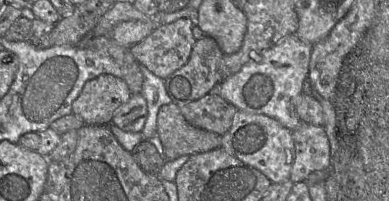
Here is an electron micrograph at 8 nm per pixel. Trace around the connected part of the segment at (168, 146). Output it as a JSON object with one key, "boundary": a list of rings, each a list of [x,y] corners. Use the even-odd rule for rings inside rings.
{"boundary":[[[173,102],[160,107],[156,135],[168,161],[180,156],[205,153],[221,147],[222,144],[221,135],[189,124]]]}

